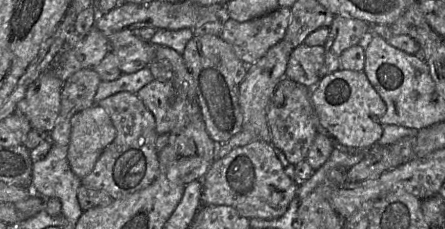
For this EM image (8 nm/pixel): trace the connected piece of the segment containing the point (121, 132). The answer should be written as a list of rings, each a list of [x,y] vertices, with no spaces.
[[[127,91],[106,97],[97,104],[108,113],[116,134],[99,156],[93,170],[81,179],[81,184],[105,191],[113,200],[145,189],[156,179],[159,168],[158,134],[153,114],[136,94]]]

